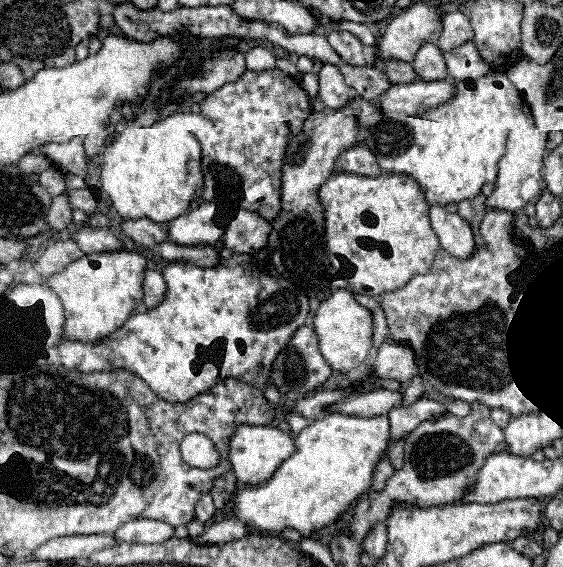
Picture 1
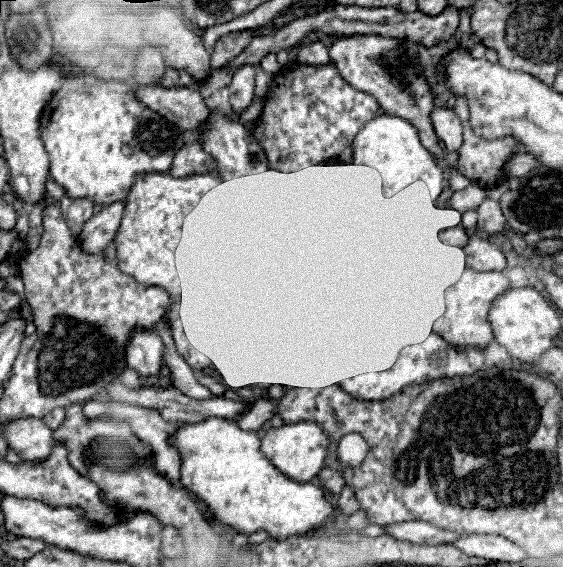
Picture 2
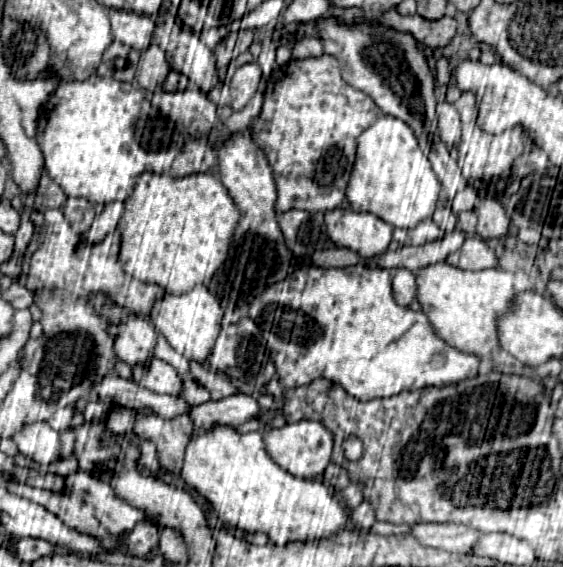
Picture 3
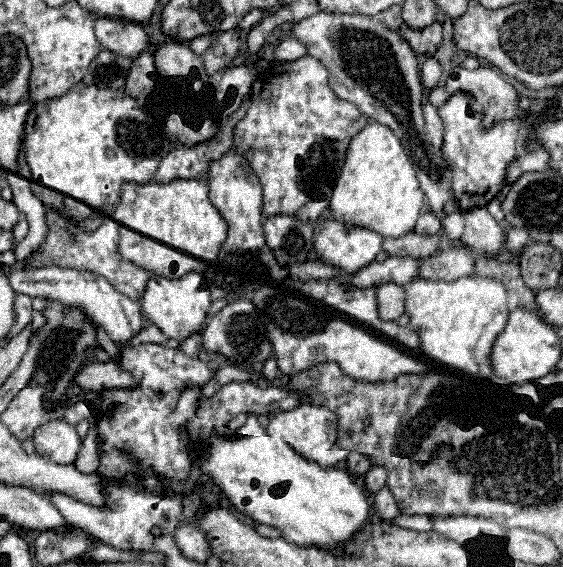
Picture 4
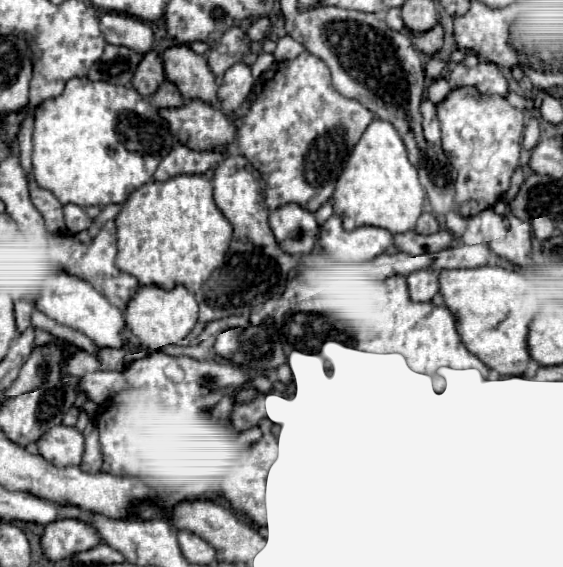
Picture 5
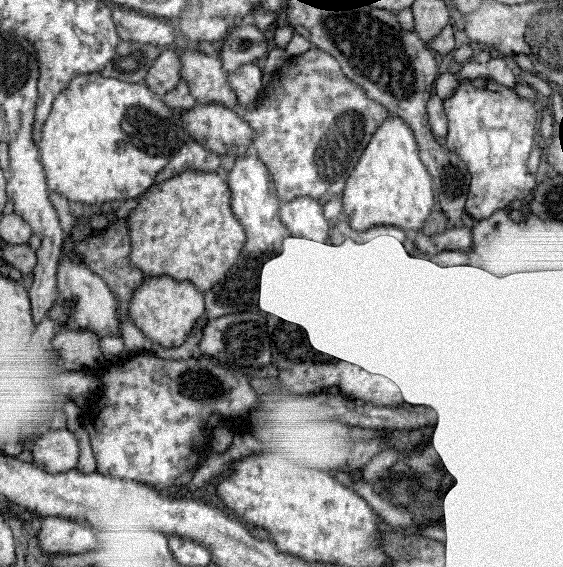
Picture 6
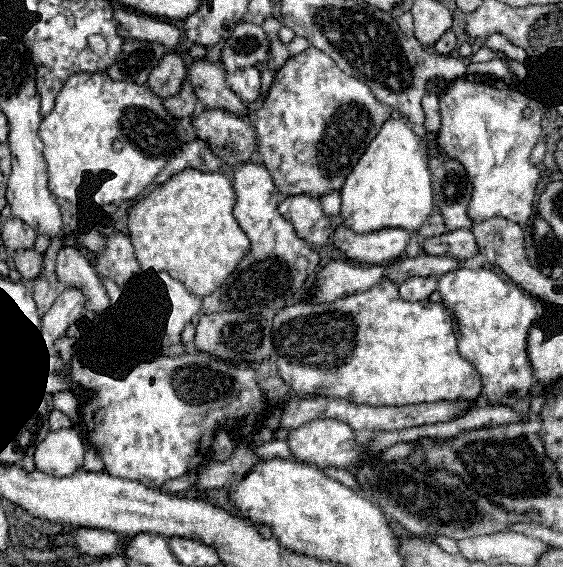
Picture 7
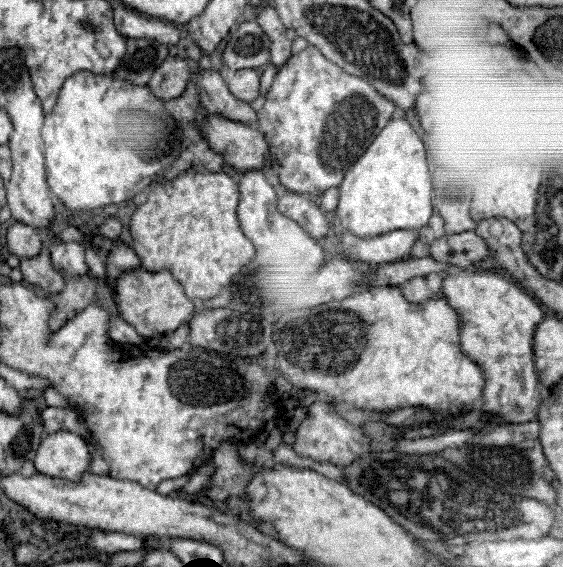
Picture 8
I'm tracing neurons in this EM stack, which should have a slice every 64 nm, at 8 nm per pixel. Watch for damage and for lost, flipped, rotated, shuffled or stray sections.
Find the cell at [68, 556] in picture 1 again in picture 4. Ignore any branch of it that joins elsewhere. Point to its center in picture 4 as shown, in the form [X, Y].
[523, 545]

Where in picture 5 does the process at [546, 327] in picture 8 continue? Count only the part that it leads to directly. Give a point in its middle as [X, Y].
[558, 335]

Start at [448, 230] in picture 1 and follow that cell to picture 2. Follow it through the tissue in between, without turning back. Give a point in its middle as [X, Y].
[99, 232]

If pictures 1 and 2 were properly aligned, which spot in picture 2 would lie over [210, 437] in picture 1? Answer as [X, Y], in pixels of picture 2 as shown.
[339, 437]

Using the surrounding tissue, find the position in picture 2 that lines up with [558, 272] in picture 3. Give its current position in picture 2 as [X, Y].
[558, 272]

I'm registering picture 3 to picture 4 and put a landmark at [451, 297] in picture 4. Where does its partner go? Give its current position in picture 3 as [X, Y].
[467, 286]

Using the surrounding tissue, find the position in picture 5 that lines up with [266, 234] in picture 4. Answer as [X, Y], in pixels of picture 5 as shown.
[270, 228]

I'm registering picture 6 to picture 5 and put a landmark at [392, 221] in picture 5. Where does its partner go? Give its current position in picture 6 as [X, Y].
[403, 218]

